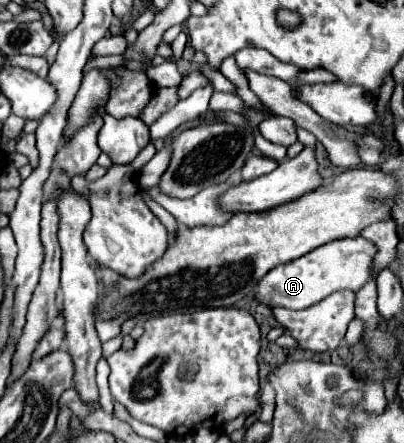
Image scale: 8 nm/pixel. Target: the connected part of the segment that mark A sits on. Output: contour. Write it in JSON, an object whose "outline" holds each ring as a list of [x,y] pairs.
{"outline":[[[363,237],[355,239],[339,239],[335,243],[327,243],[309,251],[307,255],[293,259],[289,263],[277,265],[271,269],[257,287],[257,297],[267,307],[287,307],[287,309],[307,309],[337,289],[351,289],[357,291],[369,279],[371,259],[375,255],[375,247],[367,243]]]}

